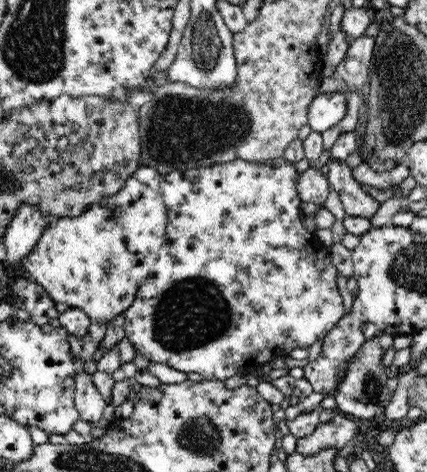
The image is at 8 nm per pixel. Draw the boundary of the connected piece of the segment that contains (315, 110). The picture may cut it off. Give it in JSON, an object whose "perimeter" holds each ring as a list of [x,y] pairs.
{"perimeter":[[[319,93],[314,96],[308,108],[311,131],[325,132],[338,127],[347,112],[347,99],[343,93]]]}

